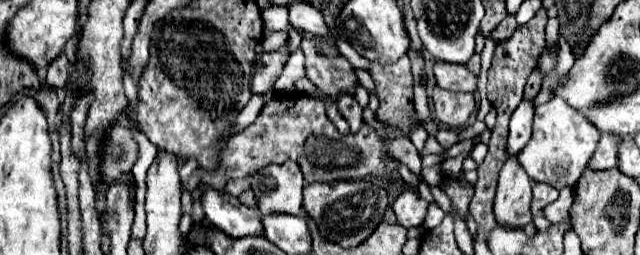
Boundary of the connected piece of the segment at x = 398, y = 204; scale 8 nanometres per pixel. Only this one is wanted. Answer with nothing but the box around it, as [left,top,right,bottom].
[392,189,428,229]

